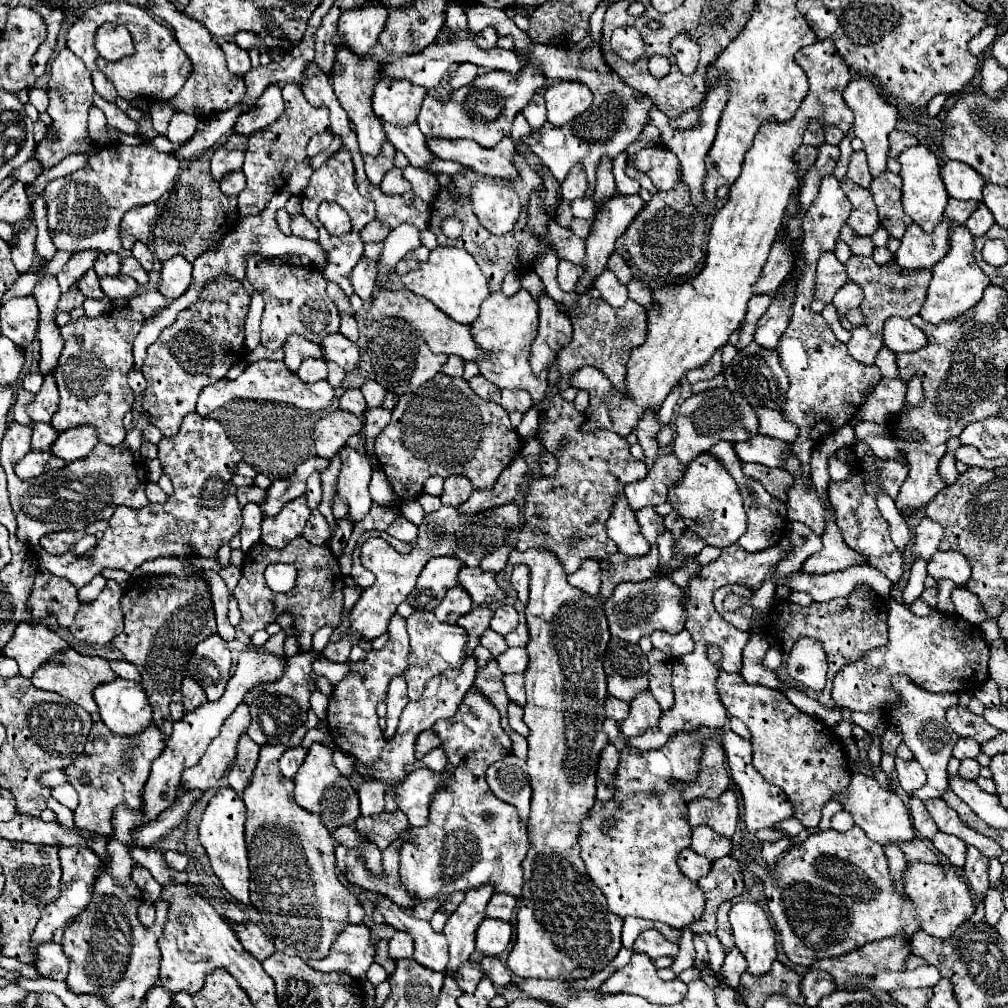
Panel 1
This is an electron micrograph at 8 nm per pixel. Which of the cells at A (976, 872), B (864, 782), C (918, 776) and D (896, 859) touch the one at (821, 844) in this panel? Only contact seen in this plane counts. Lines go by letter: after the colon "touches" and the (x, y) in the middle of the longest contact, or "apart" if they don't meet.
A: touches (968, 887)
B: touches (867, 835)
C: apart
D: touches (890, 873)

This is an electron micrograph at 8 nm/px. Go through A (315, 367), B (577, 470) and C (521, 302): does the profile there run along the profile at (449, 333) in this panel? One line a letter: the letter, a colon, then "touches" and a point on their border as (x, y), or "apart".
A: apart
B: apart
C: touches (476, 344)

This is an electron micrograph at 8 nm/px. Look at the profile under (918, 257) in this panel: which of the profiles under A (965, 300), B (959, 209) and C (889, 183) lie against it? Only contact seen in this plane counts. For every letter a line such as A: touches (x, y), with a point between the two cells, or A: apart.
A: touches (949, 248)
B: touches (949, 218)
C: touches (906, 228)

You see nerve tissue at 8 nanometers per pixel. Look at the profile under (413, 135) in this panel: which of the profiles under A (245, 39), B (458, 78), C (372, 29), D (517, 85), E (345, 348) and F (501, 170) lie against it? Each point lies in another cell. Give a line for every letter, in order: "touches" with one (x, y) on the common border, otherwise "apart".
A: apart
B: apart
C: apart
D: touches (420, 130)
E: apart
F: touches (429, 149)

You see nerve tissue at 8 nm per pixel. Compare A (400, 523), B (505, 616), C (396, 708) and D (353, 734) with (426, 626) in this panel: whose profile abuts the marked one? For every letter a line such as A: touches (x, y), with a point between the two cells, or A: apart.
A: apart
B: apart
C: touches (406, 687)
D: touches (409, 646)

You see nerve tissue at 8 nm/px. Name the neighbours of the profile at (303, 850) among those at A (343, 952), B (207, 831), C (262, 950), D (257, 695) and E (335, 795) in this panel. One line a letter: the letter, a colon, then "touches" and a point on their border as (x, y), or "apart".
A: touches (334, 941)
B: touches (246, 848)
C: touches (271, 940)
D: touches (281, 744)
E: touches (307, 810)

